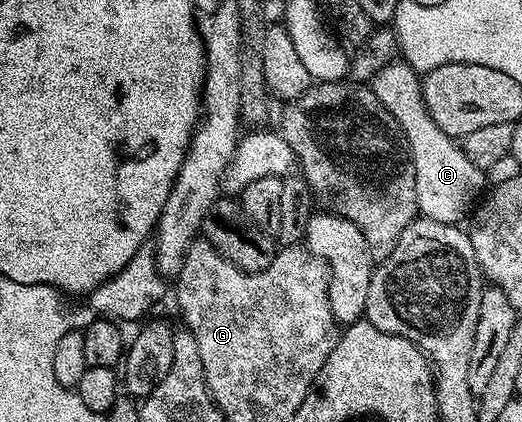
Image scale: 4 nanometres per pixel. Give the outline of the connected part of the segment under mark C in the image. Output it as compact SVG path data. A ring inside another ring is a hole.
M391 61L375 74L370 88L382 105L390 111L401 129L401 136L404 138L405 146L412 159L412 166L415 167L416 204L419 212L430 218L431 221L447 225L463 222L462 219L468 211L470 213L477 204L482 187L485 188L486 173L485 170L474 167L474 163L467 159L463 148L434 122L433 116L430 115L429 109L426 107L423 82L419 73L408 62Z

